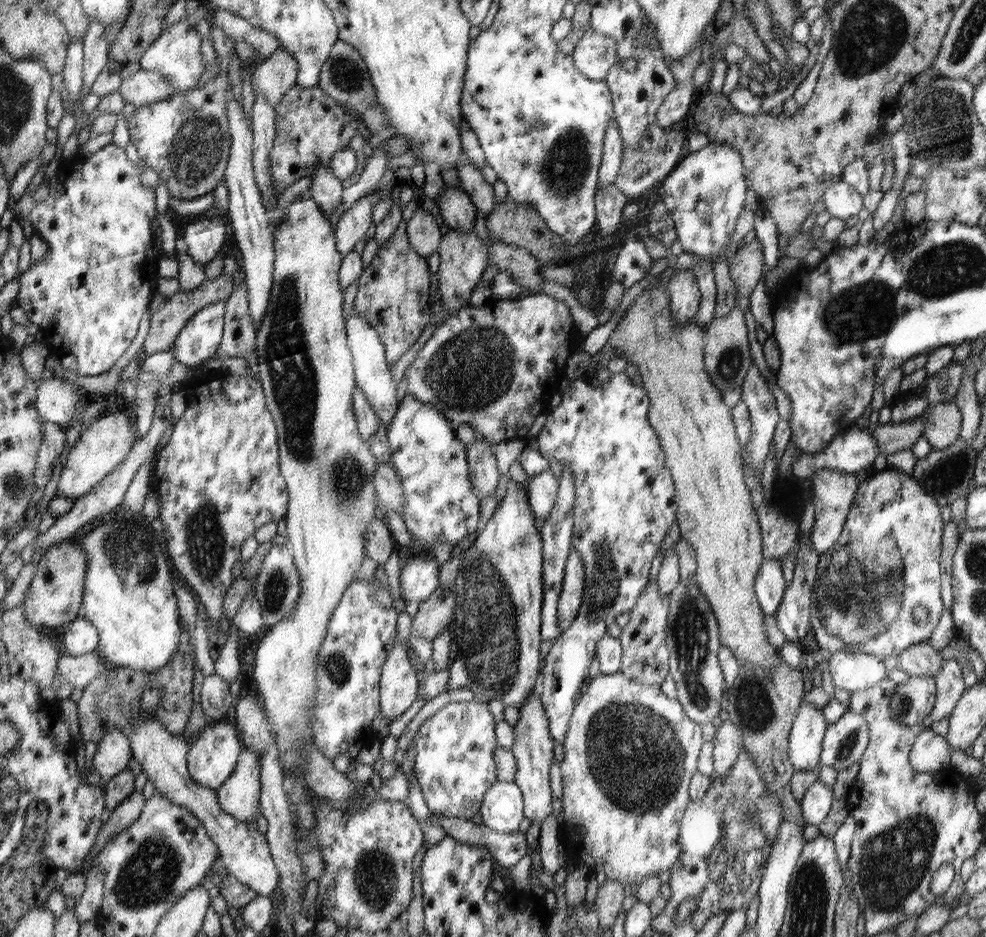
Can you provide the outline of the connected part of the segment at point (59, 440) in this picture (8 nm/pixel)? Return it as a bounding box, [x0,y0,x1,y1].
[35,422,67,489]

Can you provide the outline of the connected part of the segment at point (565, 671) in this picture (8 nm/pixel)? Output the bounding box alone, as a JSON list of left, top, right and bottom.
[534,372,678,742]

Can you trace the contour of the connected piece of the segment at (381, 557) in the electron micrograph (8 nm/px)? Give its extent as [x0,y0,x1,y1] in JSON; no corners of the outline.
[363,518,397,567]

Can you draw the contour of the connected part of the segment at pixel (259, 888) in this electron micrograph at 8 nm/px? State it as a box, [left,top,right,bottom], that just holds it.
[126,718,279,897]

